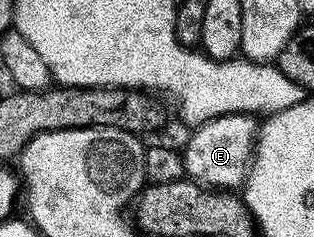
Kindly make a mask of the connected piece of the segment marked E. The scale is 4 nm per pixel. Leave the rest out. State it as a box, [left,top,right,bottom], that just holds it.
[182,113,258,190]

